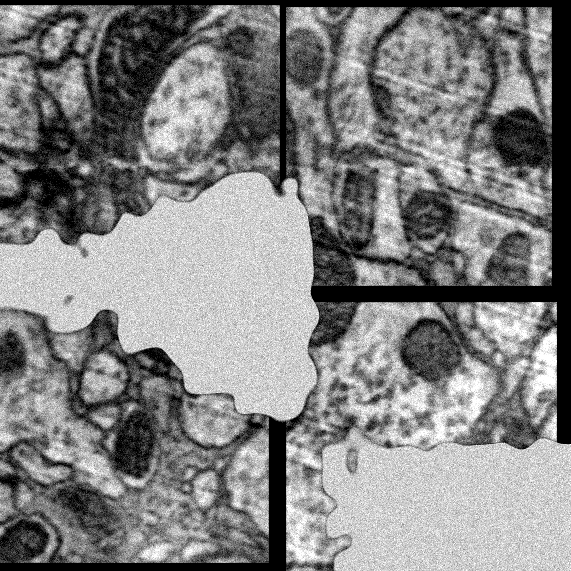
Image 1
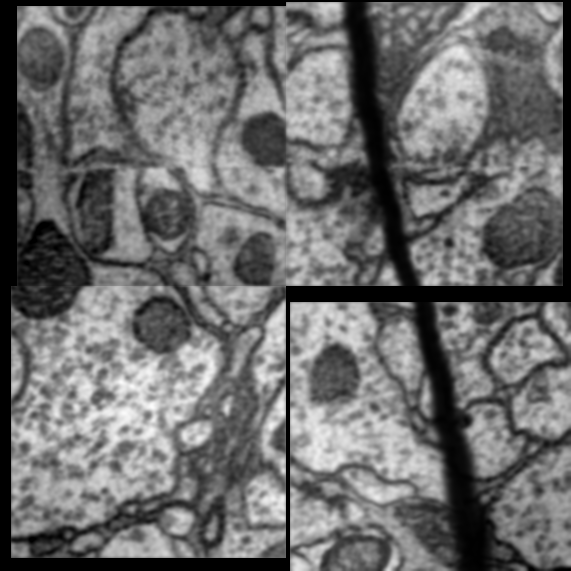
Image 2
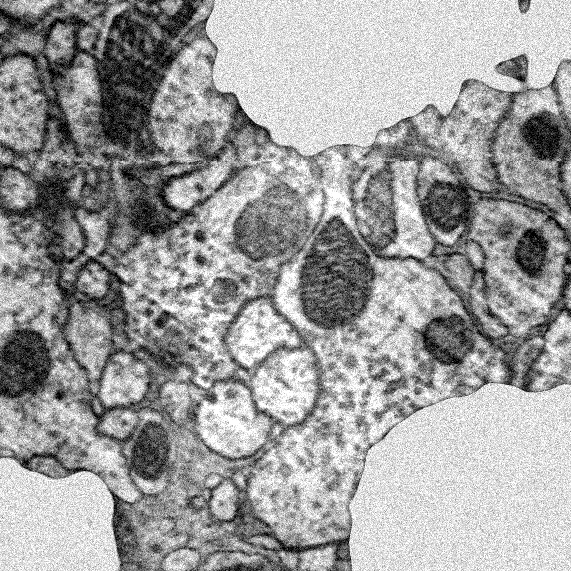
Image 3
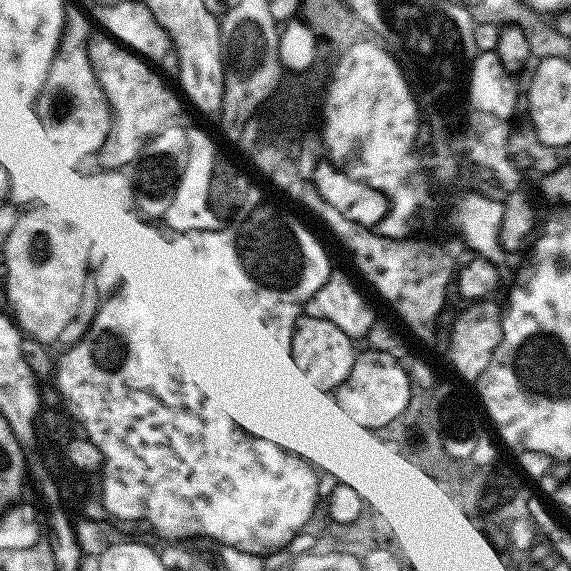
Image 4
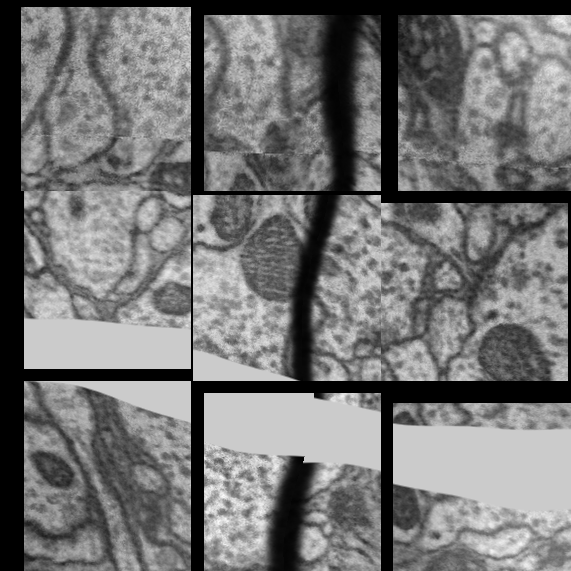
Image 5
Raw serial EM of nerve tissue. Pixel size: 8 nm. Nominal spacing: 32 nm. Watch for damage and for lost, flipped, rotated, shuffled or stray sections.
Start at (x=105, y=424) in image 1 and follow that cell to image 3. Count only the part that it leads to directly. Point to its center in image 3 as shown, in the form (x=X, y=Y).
(x=119, y=423)

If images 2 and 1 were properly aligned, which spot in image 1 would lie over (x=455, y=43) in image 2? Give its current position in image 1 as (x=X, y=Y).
(x=197, y=42)

